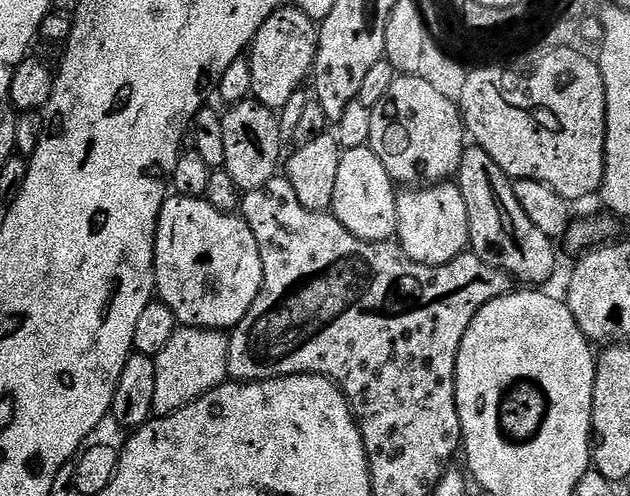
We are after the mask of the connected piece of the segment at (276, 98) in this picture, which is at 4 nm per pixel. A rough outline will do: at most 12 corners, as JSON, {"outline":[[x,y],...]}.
{"outline":[[279,8],[250,45],[252,96],[279,110],[316,67],[317,21]]}

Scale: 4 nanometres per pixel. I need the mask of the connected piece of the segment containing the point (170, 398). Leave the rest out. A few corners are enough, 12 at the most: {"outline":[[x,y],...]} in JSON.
{"outline":[[177,327],[154,358],[153,413],[229,379],[228,336]]}

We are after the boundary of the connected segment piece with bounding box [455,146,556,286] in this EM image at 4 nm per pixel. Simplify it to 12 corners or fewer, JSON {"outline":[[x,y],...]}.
{"outline":[[465,147],[455,179],[471,255],[528,286],[556,272],[553,237],[502,166]]}

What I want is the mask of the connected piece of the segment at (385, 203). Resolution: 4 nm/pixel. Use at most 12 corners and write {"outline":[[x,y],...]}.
{"outline":[[343,149],[330,211],[363,240],[396,236],[397,185]]}

